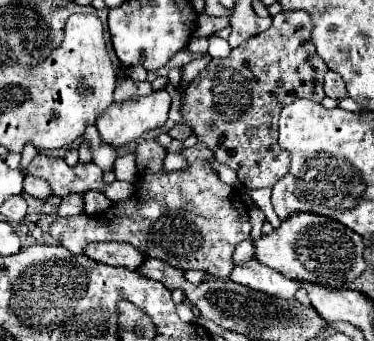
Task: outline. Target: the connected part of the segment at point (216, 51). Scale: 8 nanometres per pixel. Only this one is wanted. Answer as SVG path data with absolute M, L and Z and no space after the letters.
M210 35L208 41L210 41L208 53L210 53L212 57L226 57L226 55L230 55L232 49L230 49L230 45L228 45L226 39L220 39L220 37L216 37L216 35Z

